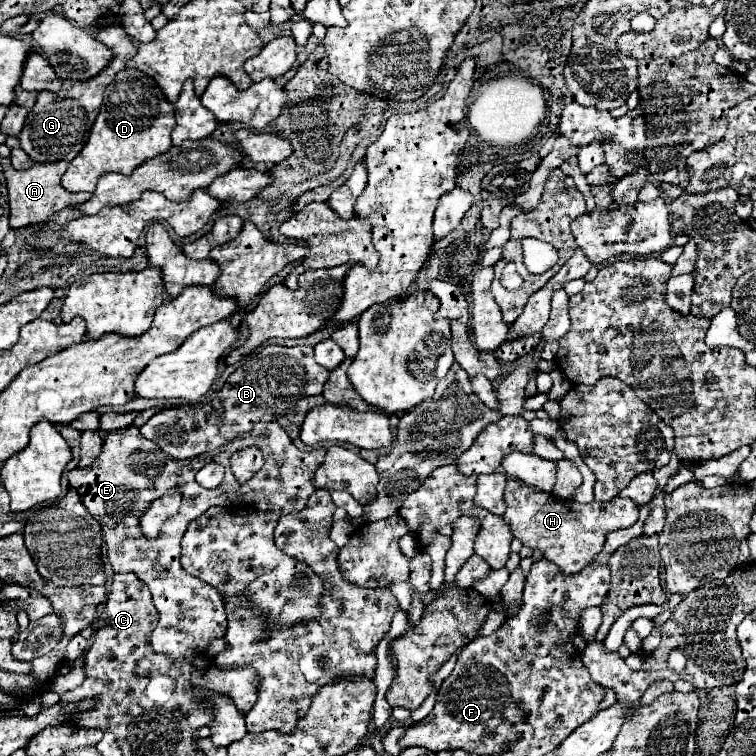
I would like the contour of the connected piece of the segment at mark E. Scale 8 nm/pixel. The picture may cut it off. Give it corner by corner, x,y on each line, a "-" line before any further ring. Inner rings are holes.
129,426
105,436
101,456
97,456
89,468
73,468
67,474
69,484
79,492
83,506
101,524
107,558
113,572
133,572
149,586
153,602
159,610
159,624
151,634
151,648
171,660
199,654
189,650
205,650
211,638
225,636
227,630
225,604
219,592
197,576
191,576
181,566
181,536
193,518
201,516
209,506
219,506
215,500
217,490
221,492
223,486
227,488
225,476
221,486
215,490
205,490
195,482
195,472
209,460
227,466
231,454
233,450
223,450
215,456
205,454
191,460
173,460
171,456
165,456
157,444
141,436
137,426
-
175,484
183,488
181,512
177,518
165,522
161,530
163,536
159,540
147,540
139,530
139,516
153,502
153,498
163,496
165,490

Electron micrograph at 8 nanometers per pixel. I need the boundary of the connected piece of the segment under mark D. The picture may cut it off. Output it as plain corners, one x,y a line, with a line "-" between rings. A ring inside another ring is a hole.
123,68
107,86
103,108
93,124
91,136
79,156
69,162
61,178
63,188
69,192
95,192
99,176
107,172
131,174
141,162
167,152
171,148
171,130
175,126
173,104
165,98
159,84
141,70

